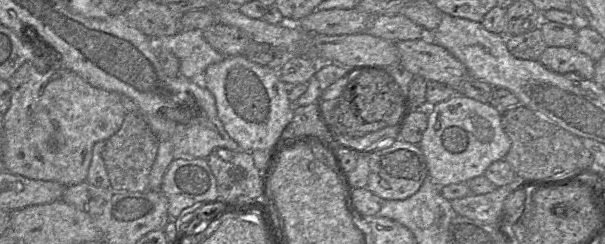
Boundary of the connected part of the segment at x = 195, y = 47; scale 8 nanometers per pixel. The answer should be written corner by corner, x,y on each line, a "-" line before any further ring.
185,30
170,36
149,38
153,42
153,47
157,51
169,51
180,61
179,75
191,79
198,74
204,74
206,69
221,62
225,56
212,48
203,37
203,30

